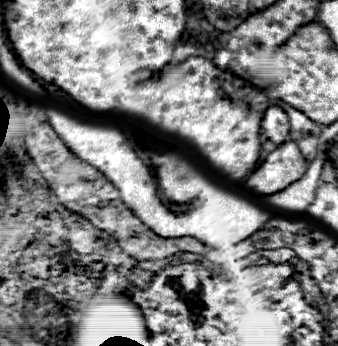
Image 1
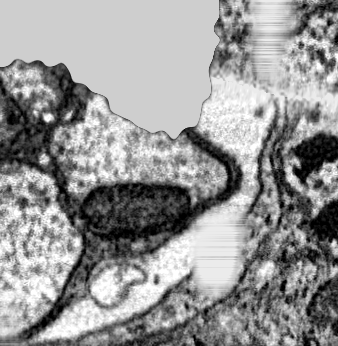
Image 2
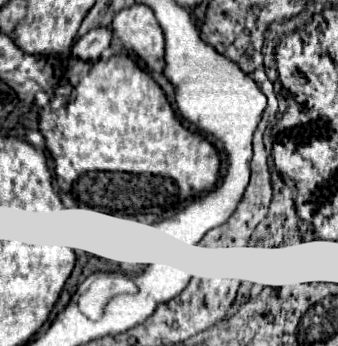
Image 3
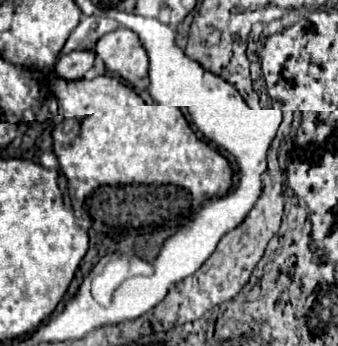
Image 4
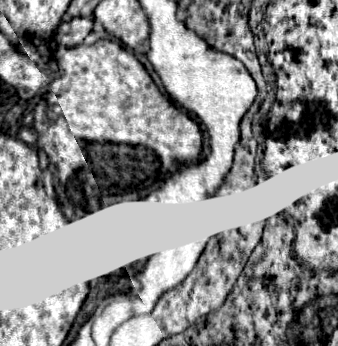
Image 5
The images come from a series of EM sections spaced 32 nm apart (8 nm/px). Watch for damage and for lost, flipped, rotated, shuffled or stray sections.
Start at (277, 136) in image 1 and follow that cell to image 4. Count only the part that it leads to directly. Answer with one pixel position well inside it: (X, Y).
(73, 66)

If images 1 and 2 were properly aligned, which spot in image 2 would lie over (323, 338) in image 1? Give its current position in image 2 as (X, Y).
(336, 10)

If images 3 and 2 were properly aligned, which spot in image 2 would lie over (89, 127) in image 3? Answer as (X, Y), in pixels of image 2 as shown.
(98, 140)

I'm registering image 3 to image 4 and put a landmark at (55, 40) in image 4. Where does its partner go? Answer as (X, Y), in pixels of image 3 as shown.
(69, 25)

